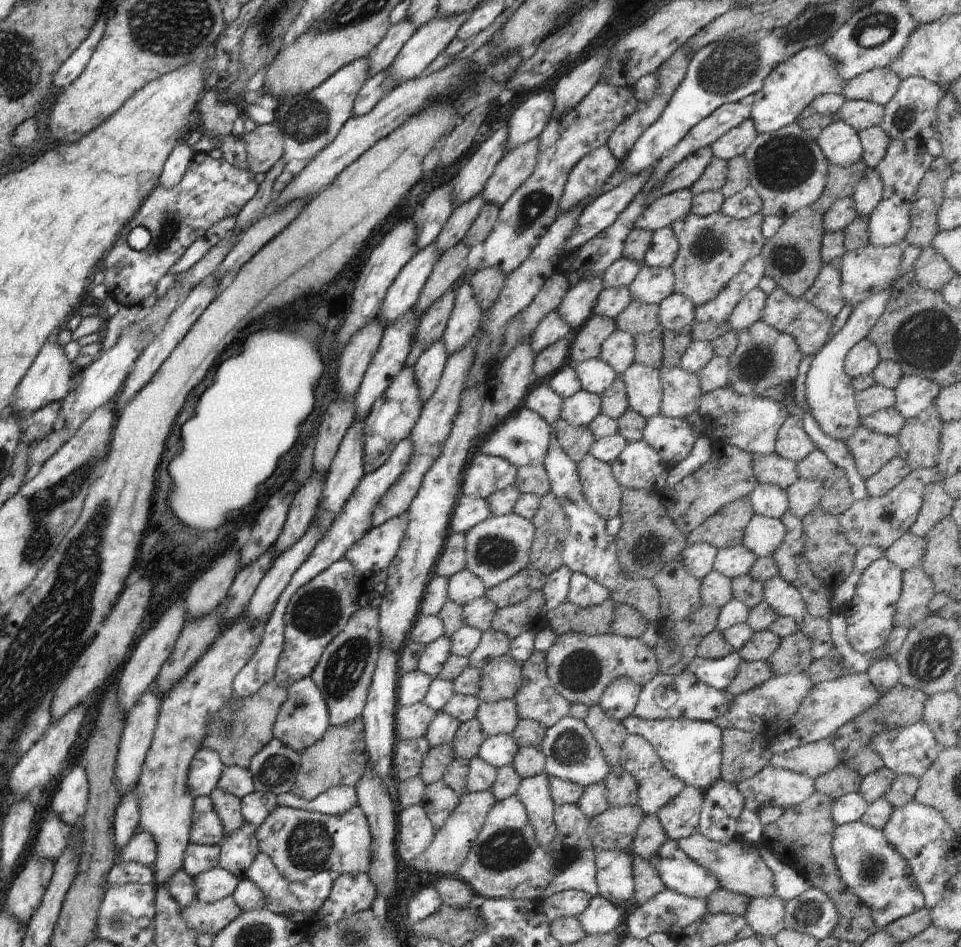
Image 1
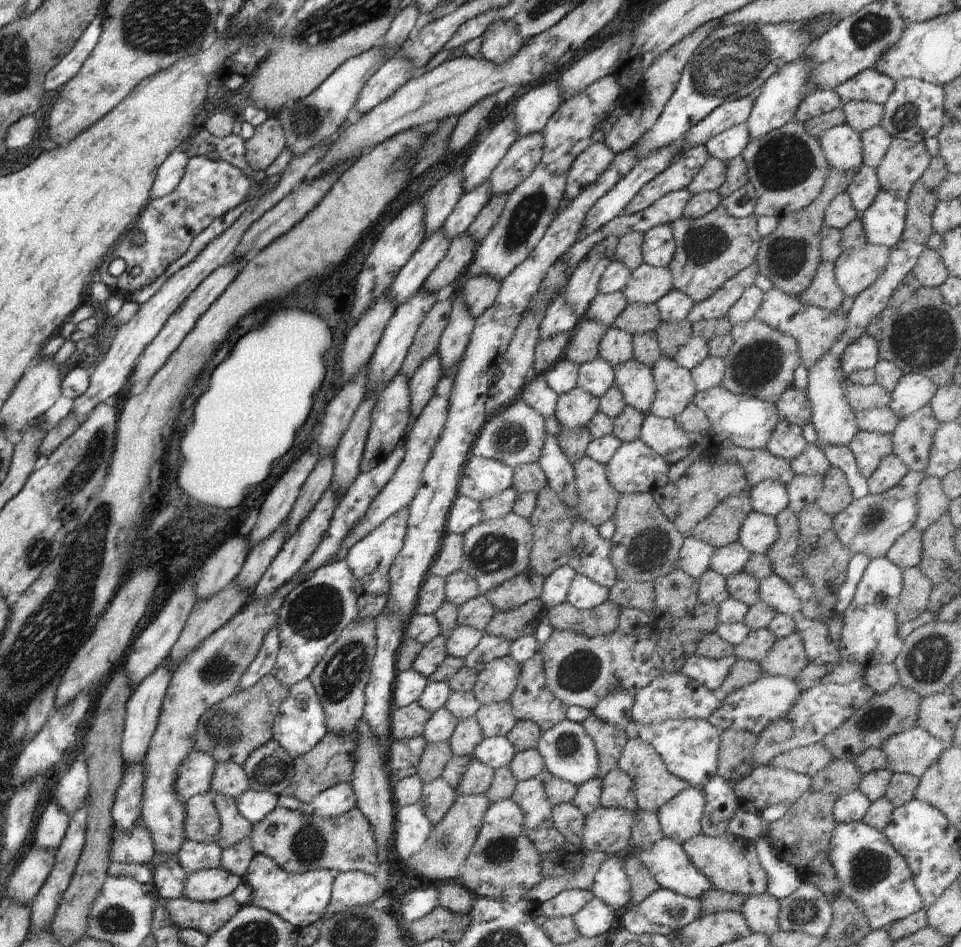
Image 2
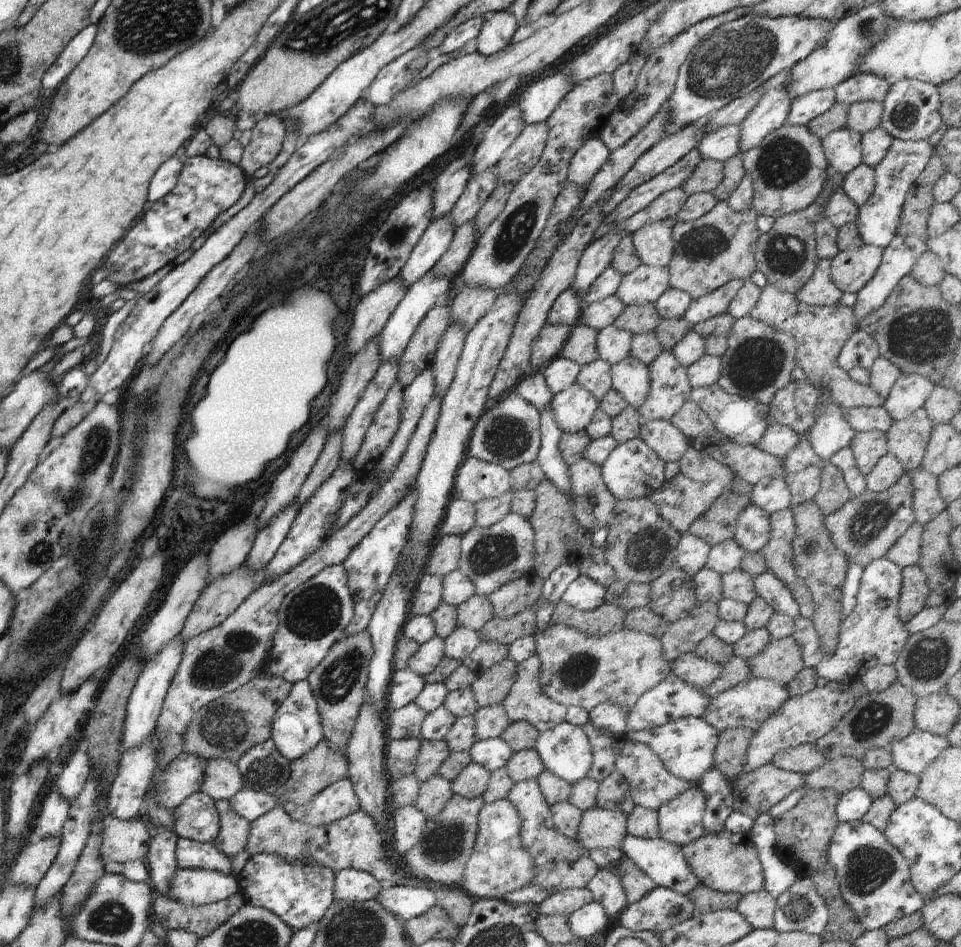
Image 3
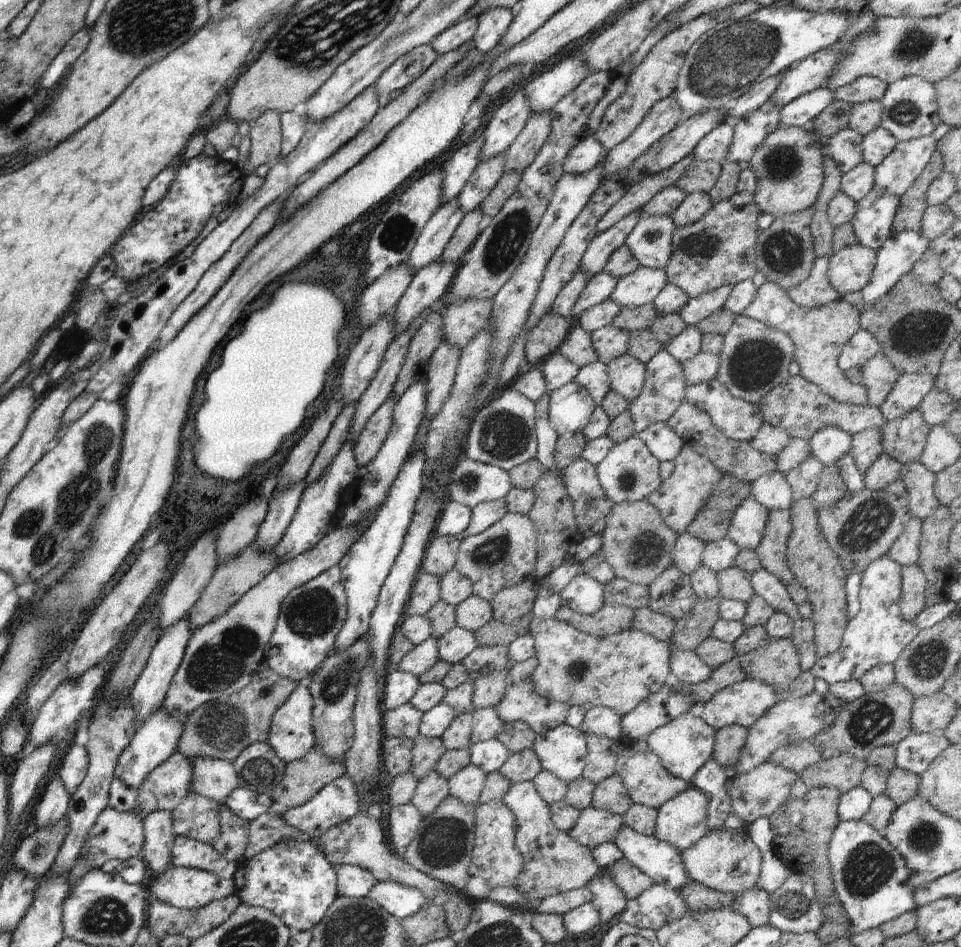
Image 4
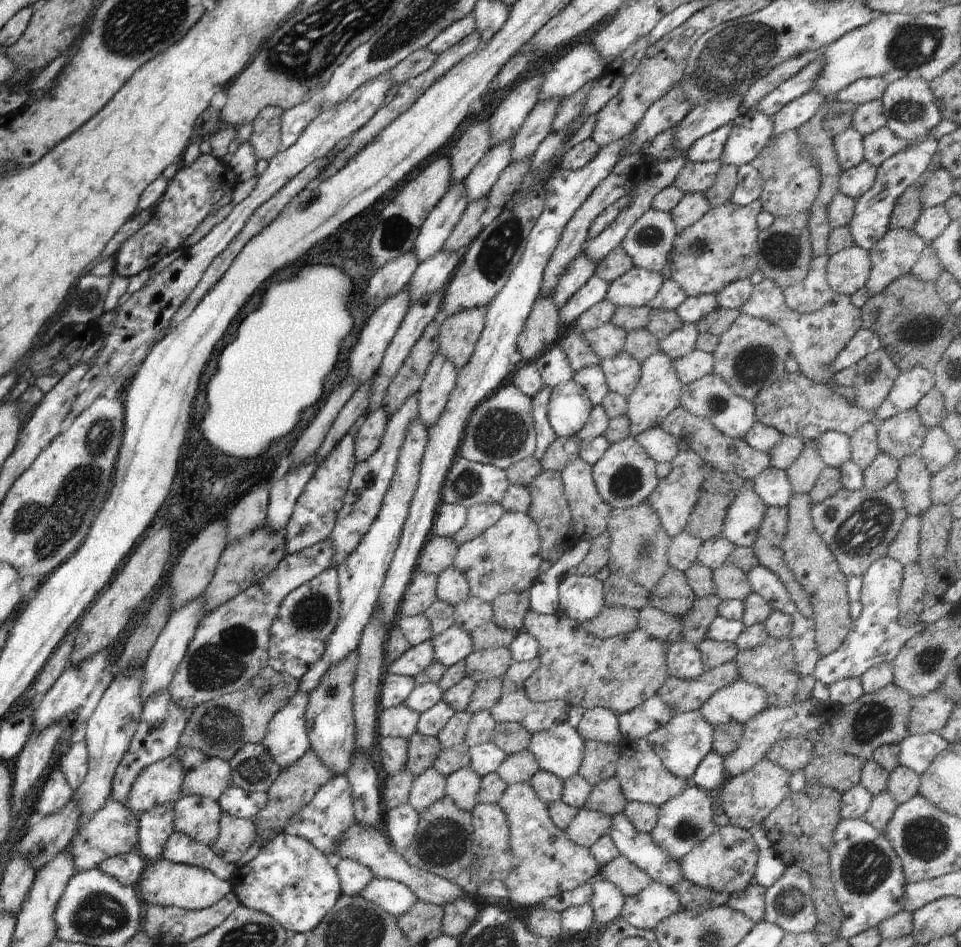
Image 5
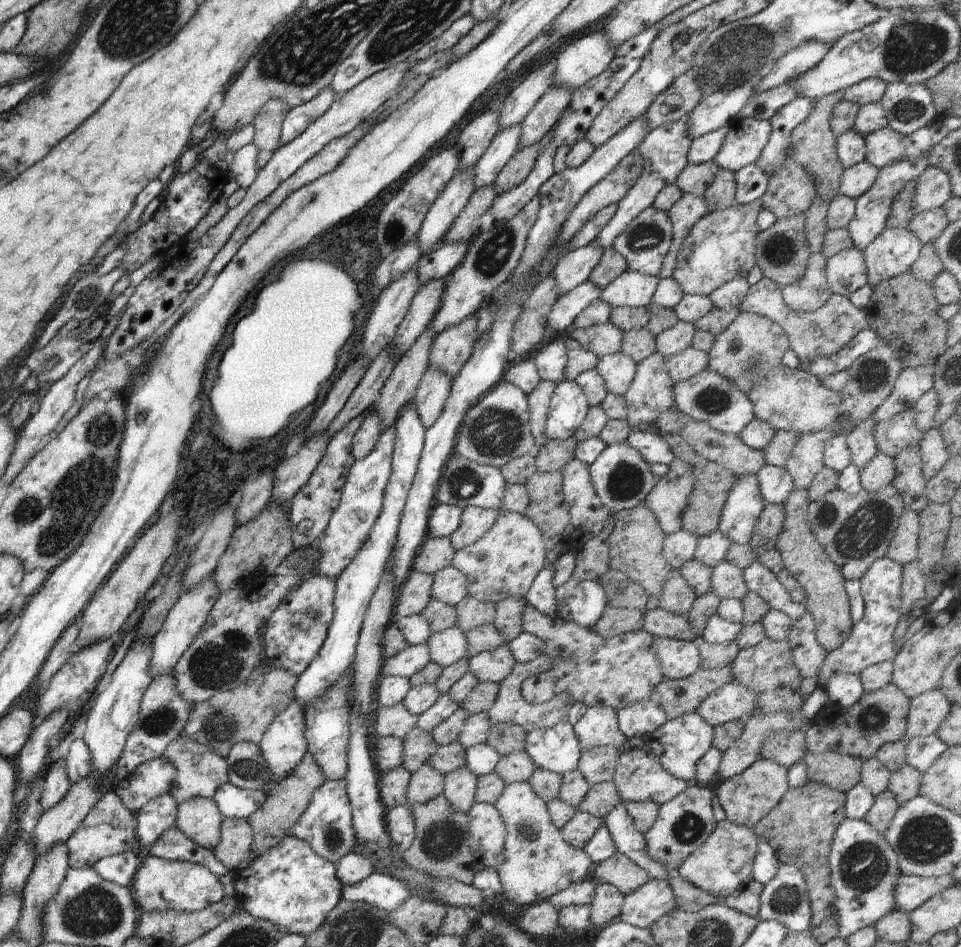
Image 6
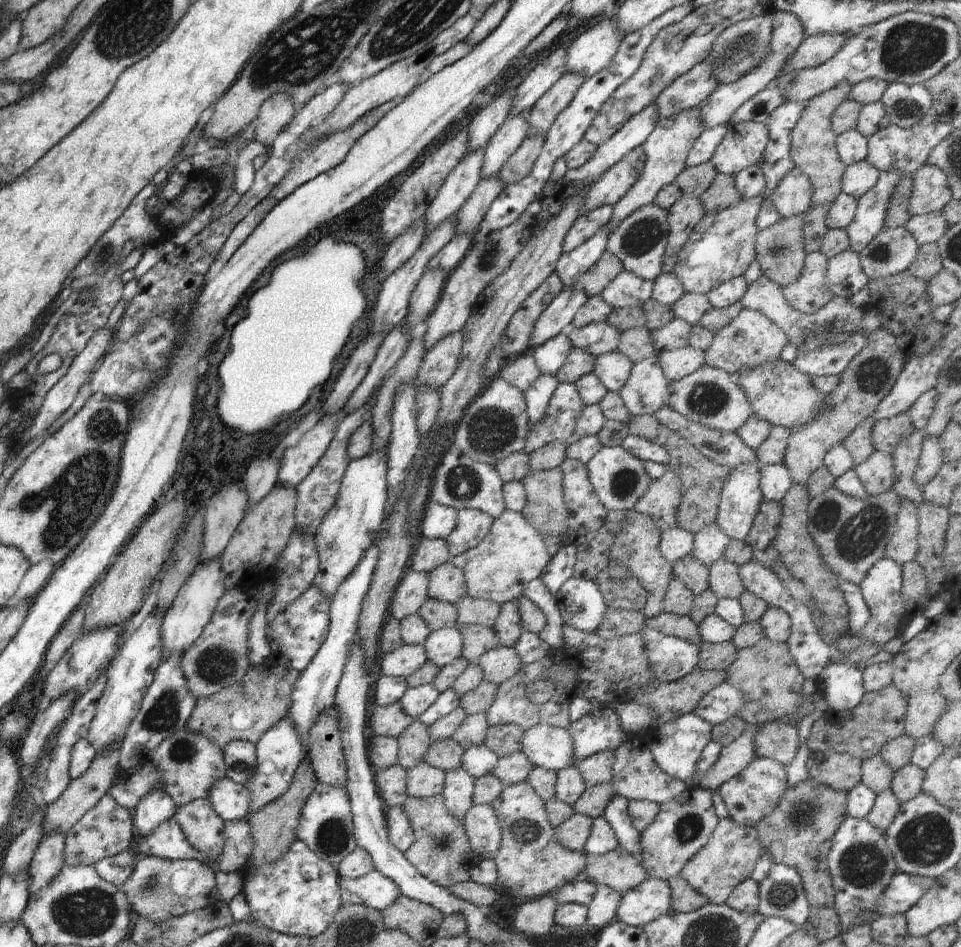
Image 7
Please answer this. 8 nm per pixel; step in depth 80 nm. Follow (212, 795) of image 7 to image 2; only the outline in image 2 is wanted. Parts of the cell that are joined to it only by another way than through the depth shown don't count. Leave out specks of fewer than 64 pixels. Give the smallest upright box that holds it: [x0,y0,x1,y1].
[236,789,279,824]

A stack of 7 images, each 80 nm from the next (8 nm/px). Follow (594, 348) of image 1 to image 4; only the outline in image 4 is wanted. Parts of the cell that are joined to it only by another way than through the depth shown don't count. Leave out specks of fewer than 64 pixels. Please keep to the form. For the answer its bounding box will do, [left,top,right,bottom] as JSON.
[557,326,599,370]

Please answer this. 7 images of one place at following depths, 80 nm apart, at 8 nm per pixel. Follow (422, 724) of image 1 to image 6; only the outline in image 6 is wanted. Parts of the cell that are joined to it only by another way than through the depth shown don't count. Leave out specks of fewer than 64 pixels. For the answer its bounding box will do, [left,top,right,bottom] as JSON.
[376,703,419,740]

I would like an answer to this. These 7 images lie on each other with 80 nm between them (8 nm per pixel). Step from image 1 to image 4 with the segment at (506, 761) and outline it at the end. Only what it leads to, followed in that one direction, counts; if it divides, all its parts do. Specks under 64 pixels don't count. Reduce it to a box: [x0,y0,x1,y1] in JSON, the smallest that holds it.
[468,739,511,774]

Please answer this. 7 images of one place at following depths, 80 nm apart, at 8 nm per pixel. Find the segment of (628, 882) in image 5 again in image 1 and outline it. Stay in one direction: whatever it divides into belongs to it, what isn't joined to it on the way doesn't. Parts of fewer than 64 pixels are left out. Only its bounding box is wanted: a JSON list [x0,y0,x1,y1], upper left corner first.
[631,853,666,905]

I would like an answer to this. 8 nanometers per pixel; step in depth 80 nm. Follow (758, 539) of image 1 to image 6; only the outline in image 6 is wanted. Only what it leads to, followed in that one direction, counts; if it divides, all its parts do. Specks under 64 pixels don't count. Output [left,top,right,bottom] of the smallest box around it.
[719,475,765,545]

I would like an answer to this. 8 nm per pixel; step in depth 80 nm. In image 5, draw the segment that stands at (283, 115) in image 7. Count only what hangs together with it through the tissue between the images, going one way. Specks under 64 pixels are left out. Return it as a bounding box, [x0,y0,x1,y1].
[249,106,283,160]

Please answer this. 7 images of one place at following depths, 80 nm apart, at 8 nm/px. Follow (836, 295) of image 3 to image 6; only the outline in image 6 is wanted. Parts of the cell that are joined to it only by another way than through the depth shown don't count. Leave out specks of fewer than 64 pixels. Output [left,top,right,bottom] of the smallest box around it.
[782,252,833,313]

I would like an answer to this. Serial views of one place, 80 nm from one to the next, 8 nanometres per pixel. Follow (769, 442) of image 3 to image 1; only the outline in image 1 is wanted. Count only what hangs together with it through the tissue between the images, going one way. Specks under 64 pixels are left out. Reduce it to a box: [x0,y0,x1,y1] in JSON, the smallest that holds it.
[774,415,816,464]

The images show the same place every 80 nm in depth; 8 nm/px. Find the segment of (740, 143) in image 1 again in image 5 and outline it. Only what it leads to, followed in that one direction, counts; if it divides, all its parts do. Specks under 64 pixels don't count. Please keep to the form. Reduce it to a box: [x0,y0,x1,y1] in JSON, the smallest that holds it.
[687,123,731,163]

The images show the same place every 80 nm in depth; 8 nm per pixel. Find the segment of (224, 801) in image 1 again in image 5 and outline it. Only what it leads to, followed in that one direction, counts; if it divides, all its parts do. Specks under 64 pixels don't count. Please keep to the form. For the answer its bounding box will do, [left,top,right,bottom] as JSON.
[211,810,255,864]

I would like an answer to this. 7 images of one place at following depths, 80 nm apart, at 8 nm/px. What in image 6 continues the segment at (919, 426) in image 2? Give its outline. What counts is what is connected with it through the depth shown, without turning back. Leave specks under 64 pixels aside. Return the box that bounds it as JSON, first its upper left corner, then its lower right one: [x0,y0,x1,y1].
[873,409,923,458]

